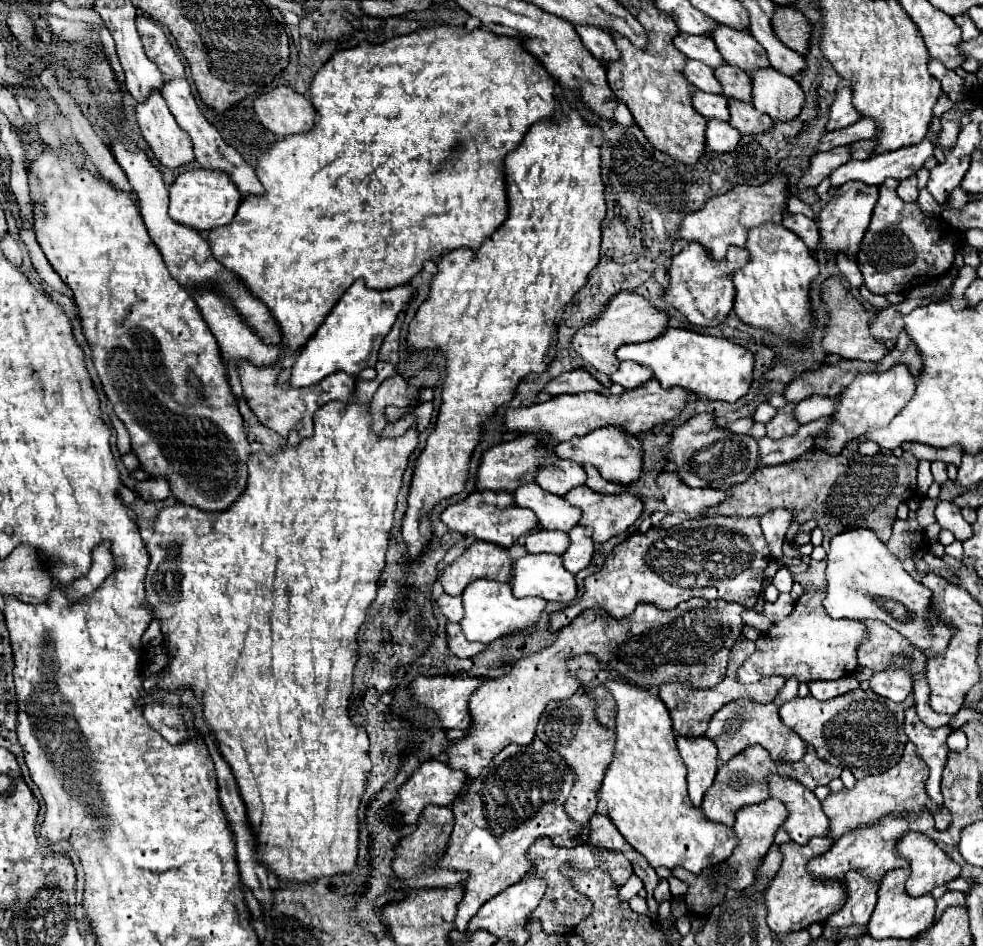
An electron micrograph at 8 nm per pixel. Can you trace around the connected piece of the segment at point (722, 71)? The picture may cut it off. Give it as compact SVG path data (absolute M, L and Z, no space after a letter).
M723 61L715 69L715 77L723 85L723 95L739 101L751 101L751 77L743 73L743 69Z

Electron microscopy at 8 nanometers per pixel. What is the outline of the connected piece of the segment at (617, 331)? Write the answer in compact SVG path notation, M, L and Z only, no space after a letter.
M617 293L607 301L607 307L603 307L603 311L595 319L591 319L575 333L575 337L571 339L571 347L583 361L591 363L597 371L611 375L619 367L619 361L615 359L615 349L619 345L647 341L659 335L659 331L663 331L665 327L667 317L659 313L655 307L651 307L649 301L633 293Z

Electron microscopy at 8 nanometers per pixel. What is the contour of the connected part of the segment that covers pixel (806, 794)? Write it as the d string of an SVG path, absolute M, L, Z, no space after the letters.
M779 775L767 777L767 789L769 797L779 799L787 807L789 815L781 827L789 833L791 841L803 845L811 837L827 837L827 817L813 791L795 779Z

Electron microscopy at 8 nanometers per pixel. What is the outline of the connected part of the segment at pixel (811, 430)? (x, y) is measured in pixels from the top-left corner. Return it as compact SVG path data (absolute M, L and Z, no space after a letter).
M829 417L811 421L811 423L803 425L803 429L799 429L795 433L795 437L783 437L779 441L761 437L759 439L759 465L783 465L783 463L795 461L803 453L811 451L813 435L819 433L821 429L825 429L827 421L829 421Z

